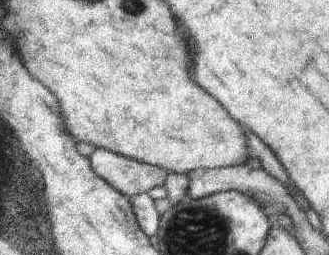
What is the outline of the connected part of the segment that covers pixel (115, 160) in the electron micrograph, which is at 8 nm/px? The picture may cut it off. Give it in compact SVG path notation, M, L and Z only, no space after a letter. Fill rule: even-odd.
M96 148L90 159L97 175L131 199L154 187L161 187L168 176L168 171L160 166L123 157L103 148Z

